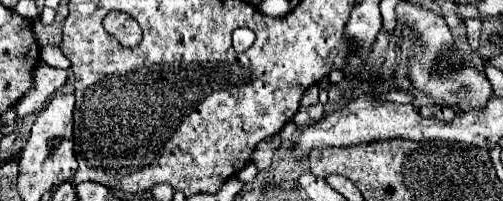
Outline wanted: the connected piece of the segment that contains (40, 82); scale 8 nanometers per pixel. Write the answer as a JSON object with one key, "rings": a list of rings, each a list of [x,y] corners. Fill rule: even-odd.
{"rings":[[[39,62],[37,72],[33,72],[33,88],[17,102],[17,116],[23,120],[33,110],[39,110],[47,98],[51,98],[67,82],[67,70],[51,68],[45,62]]]}

